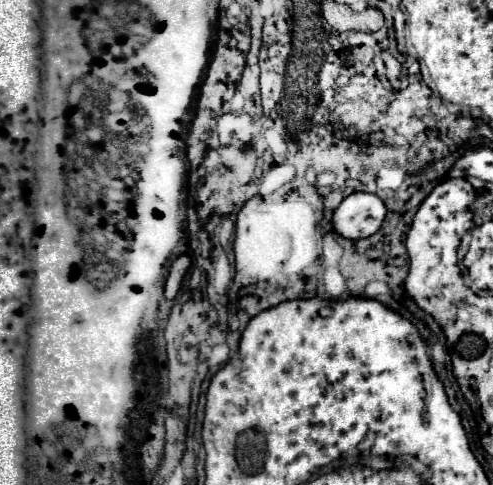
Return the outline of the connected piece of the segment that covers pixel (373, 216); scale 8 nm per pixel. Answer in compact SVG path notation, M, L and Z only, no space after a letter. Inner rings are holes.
M351 193L333 213L333 227L347 239L371 237L379 231L387 207L373 193Z

